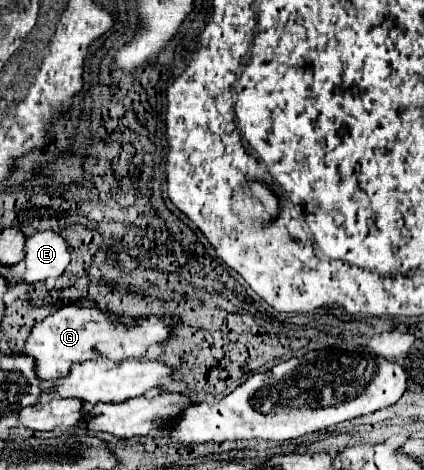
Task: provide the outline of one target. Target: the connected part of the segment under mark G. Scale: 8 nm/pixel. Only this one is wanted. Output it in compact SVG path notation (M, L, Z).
M84 301L84 307L80 303L70 303L34 325L22 353L28 353L36 359L38 377L42 381L54 381L70 375L74 363L84 363L98 355L112 359L146 357L150 349L158 349L168 343L176 325L178 317L172 313L120 319L100 309L94 301Z

